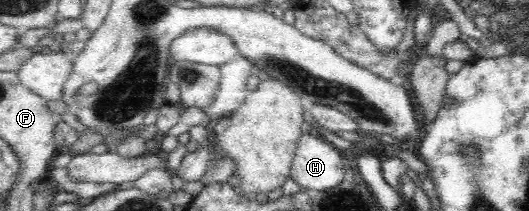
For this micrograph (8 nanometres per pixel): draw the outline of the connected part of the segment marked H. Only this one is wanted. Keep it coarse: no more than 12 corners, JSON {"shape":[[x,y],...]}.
{"shape":[[315,133],[299,138],[291,178],[324,192],[344,180],[346,162]]}

